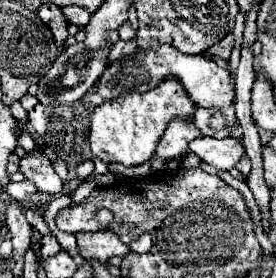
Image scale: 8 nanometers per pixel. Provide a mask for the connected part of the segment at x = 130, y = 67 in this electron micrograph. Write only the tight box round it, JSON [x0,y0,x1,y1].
[96,45,236,109]

